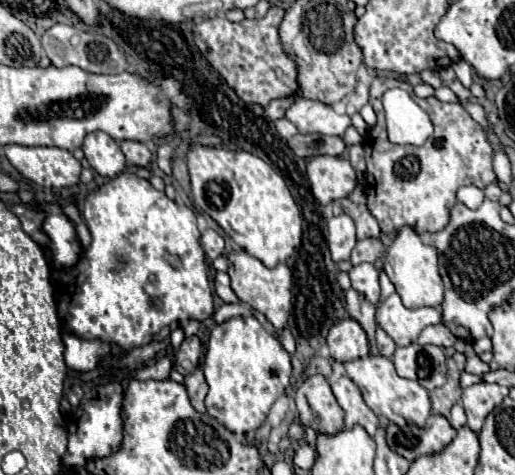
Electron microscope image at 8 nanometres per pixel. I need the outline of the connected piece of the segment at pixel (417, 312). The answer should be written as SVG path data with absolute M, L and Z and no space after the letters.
M391 294L377 306L377 324L395 340L397 346L409 346L417 340L423 328L441 322L441 312L437 308L405 308L397 294Z

